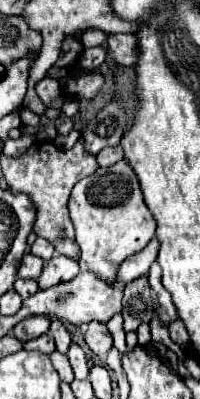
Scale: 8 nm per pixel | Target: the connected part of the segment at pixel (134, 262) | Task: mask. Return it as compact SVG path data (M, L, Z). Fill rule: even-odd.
M154 238L148 242L148 246L144 250L126 258L126 262L122 262L122 266L118 270L118 282L122 282L122 286L126 286L130 280L148 274L152 262L158 256L158 250L160 250L160 242L158 242L158 238Z

